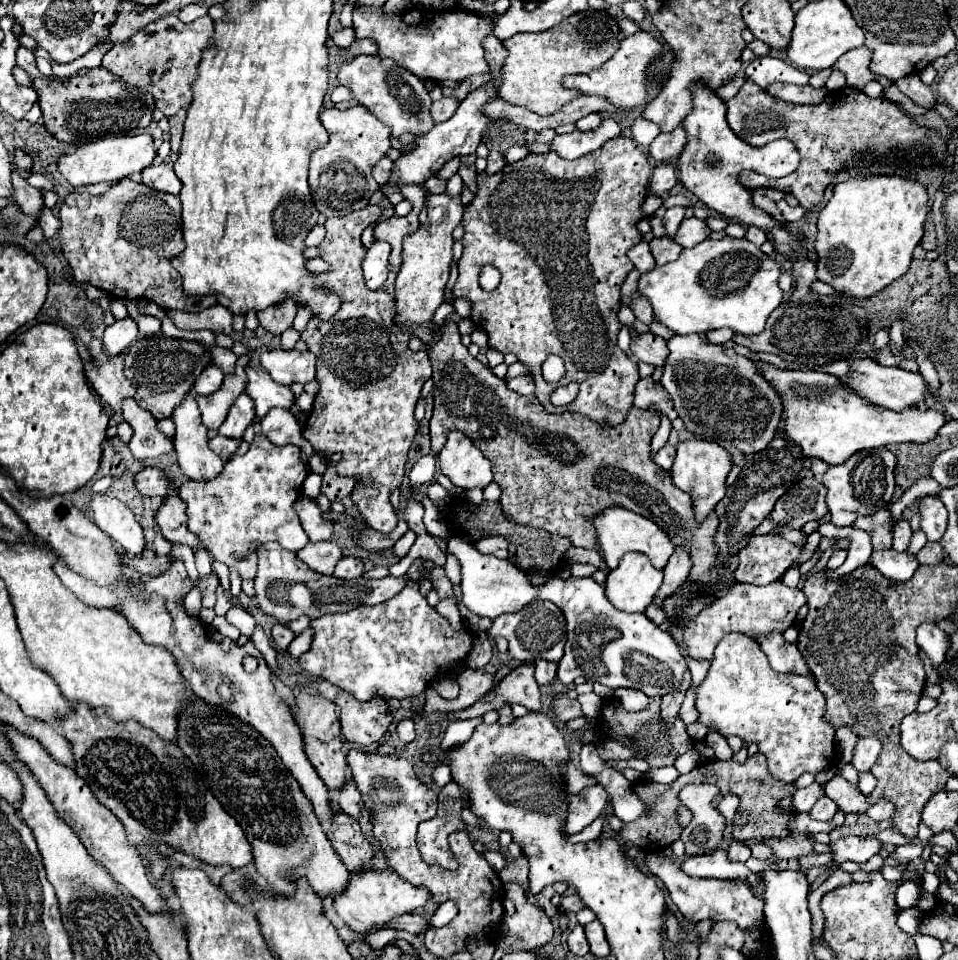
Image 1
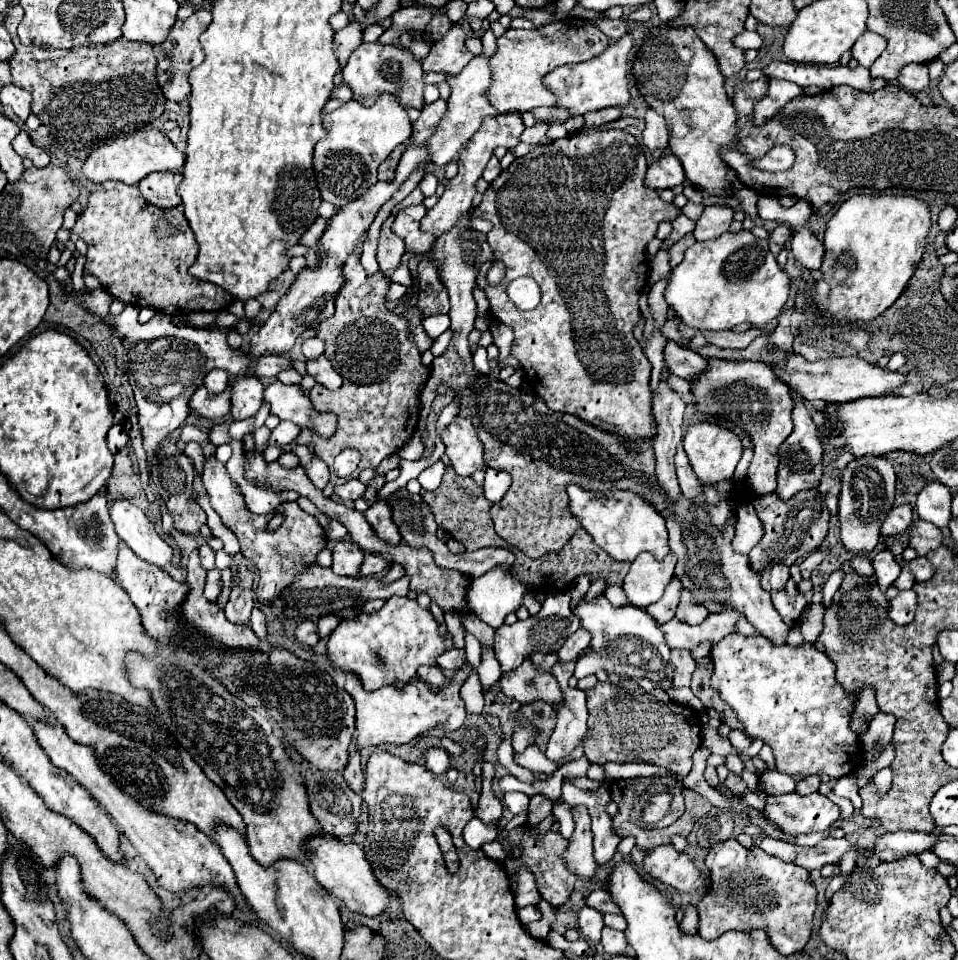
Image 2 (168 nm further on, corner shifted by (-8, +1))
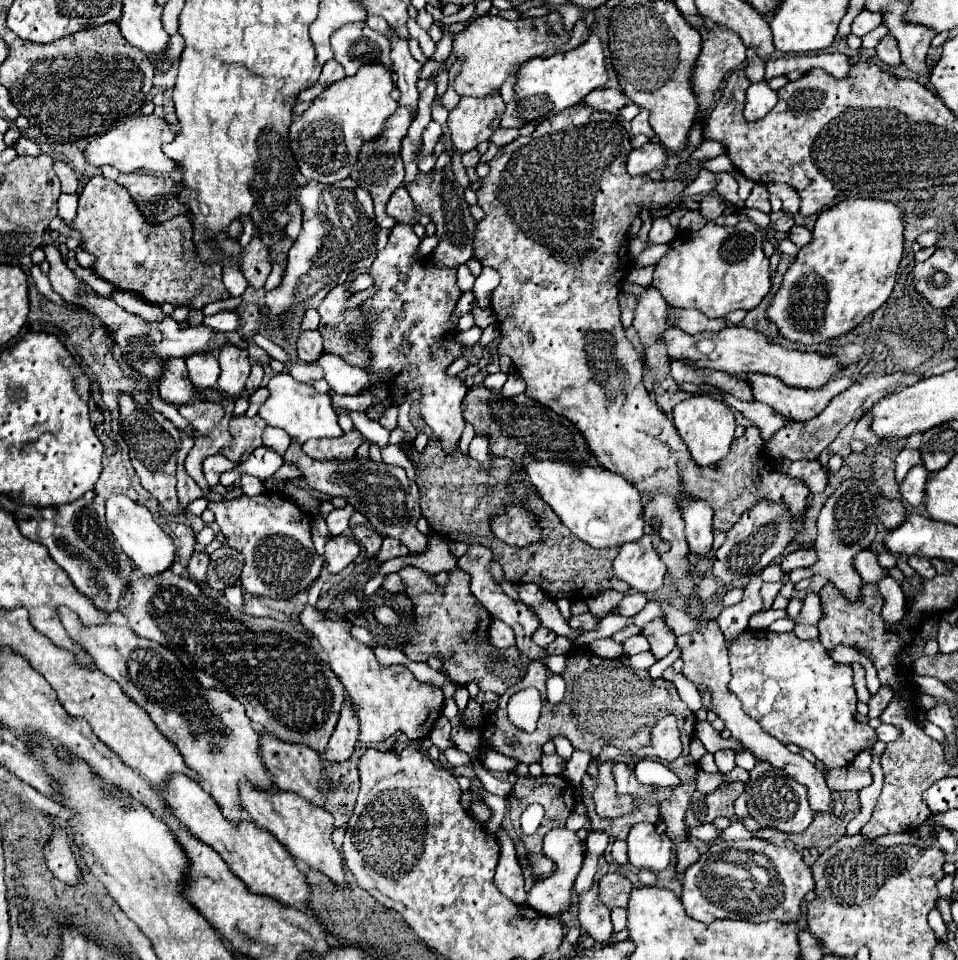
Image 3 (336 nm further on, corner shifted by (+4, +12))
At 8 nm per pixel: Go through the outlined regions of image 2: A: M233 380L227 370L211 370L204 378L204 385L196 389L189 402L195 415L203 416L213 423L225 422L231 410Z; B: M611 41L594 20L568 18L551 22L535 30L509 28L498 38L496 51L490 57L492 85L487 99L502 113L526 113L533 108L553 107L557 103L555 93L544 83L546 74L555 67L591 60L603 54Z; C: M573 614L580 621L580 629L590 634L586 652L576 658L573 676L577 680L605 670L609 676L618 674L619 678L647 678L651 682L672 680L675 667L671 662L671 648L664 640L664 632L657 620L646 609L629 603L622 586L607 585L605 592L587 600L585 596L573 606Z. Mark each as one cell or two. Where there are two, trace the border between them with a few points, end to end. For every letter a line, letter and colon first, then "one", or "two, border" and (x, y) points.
A: two, border (231, 379), (224, 389), (218, 393), (211, 393), (204, 385)
B: one
C: two, border (604, 592), (604, 595), (614, 604), (624, 605), (629, 603)

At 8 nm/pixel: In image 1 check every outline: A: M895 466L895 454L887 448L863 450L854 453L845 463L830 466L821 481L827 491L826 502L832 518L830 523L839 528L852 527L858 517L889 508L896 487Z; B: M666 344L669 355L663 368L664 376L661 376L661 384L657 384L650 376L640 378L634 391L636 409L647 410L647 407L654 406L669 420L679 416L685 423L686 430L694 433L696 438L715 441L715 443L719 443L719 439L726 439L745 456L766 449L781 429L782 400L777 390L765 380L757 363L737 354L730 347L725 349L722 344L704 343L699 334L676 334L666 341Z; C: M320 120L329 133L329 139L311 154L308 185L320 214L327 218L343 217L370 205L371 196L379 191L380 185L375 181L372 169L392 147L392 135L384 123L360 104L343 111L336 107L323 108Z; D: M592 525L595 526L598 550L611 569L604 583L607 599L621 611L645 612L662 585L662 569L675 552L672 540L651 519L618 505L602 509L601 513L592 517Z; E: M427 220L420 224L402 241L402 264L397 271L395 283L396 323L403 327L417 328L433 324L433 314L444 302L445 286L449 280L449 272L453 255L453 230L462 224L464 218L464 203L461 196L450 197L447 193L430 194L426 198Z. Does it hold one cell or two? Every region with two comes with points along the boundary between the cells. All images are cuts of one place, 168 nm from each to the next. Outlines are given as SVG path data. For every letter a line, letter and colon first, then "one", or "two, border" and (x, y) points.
A: one
B: two, border (660, 385), (666, 390), (674, 411), (678, 415)
C: one
D: two, border (611, 570), (629, 551), (642, 552), (656, 568), (661, 570)
E: one

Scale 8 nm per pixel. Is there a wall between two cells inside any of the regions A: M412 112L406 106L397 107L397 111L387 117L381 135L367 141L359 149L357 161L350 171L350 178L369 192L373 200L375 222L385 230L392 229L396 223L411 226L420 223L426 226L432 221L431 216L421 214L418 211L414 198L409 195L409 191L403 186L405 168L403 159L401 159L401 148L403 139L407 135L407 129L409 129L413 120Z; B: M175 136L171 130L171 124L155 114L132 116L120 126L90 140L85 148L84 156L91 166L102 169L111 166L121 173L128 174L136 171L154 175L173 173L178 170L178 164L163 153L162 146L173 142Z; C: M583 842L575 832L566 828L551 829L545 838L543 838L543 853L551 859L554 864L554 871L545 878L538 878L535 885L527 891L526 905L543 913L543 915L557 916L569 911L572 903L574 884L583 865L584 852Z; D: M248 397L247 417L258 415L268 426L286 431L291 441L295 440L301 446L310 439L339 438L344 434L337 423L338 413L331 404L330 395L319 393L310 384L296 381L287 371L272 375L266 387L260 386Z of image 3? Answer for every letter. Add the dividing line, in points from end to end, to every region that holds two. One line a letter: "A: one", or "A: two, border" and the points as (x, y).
A: two, border (402, 186), (399, 186), (390, 195), (385, 205), (386, 212), (397, 222)
B: one
C: one
D: two, border (266, 387), (265, 389), (269, 394), (258, 409), (258, 414)

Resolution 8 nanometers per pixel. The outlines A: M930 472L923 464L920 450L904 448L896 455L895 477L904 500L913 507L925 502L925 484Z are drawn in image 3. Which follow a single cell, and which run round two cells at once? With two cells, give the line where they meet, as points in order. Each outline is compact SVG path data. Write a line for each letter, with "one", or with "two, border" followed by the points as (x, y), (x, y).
A: two, border (922, 464), (915, 465), (904, 476), (900, 484)

